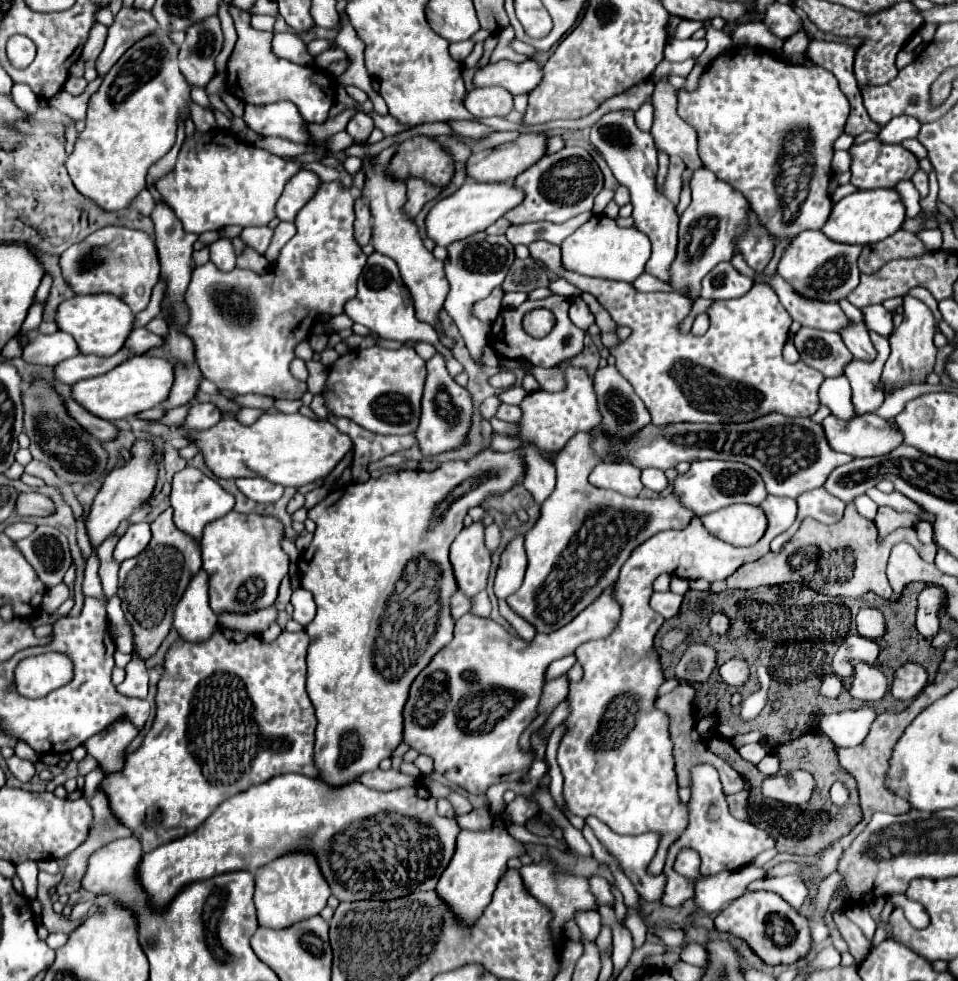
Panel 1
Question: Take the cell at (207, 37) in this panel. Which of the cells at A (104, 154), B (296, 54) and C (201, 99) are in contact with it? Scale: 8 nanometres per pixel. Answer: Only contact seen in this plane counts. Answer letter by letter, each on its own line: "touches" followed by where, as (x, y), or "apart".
A: touches (179, 68)
B: apart
C: touches (198, 86)

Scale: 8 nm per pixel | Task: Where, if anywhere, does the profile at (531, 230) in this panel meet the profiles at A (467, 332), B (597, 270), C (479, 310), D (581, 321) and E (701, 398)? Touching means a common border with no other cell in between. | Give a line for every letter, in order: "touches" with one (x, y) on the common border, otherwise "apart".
A: touches (508, 240)
B: touches (576, 229)
C: apart
D: apart
E: touches (545, 240)

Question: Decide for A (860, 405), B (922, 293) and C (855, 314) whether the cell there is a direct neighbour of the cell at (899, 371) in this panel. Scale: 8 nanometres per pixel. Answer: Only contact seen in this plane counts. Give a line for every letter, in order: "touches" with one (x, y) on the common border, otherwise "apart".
A: touches (886, 358)
B: touches (925, 304)
C: apart

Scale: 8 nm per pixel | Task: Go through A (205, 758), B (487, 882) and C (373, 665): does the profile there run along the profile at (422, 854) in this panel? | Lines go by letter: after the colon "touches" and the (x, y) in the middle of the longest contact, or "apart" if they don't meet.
A: touches (227, 799)
B: touches (450, 860)
C: touches (333, 783)

